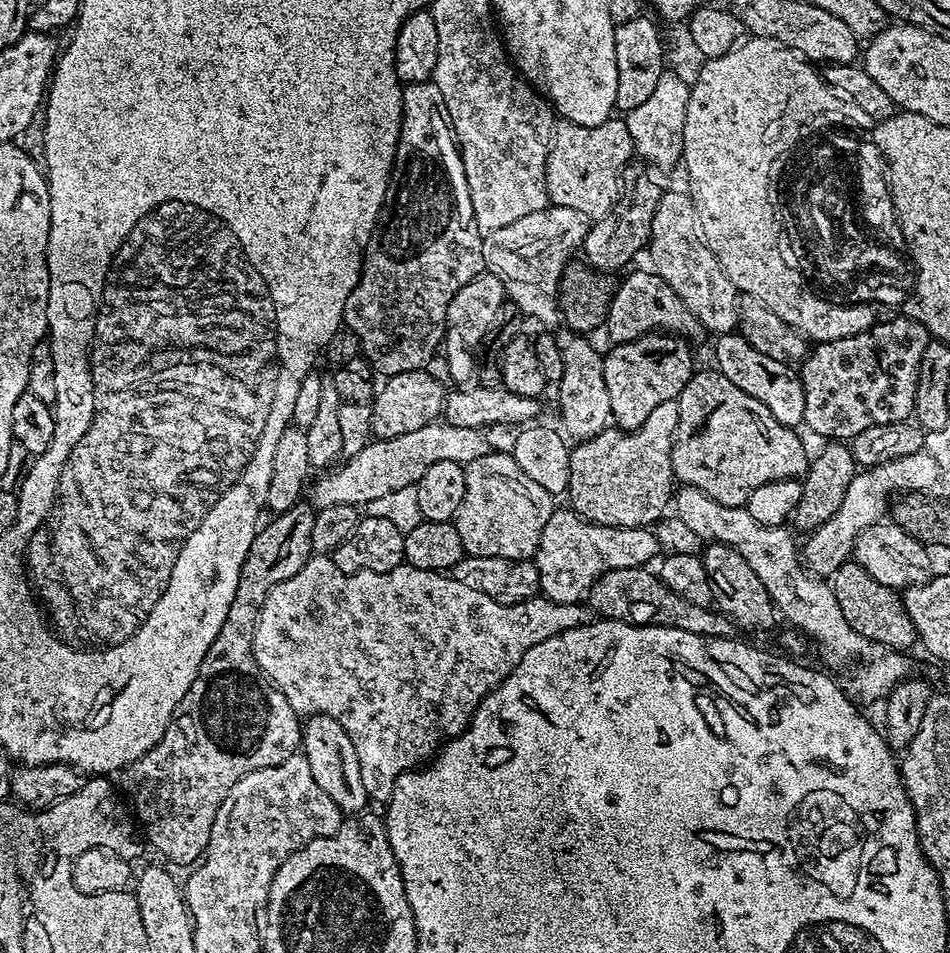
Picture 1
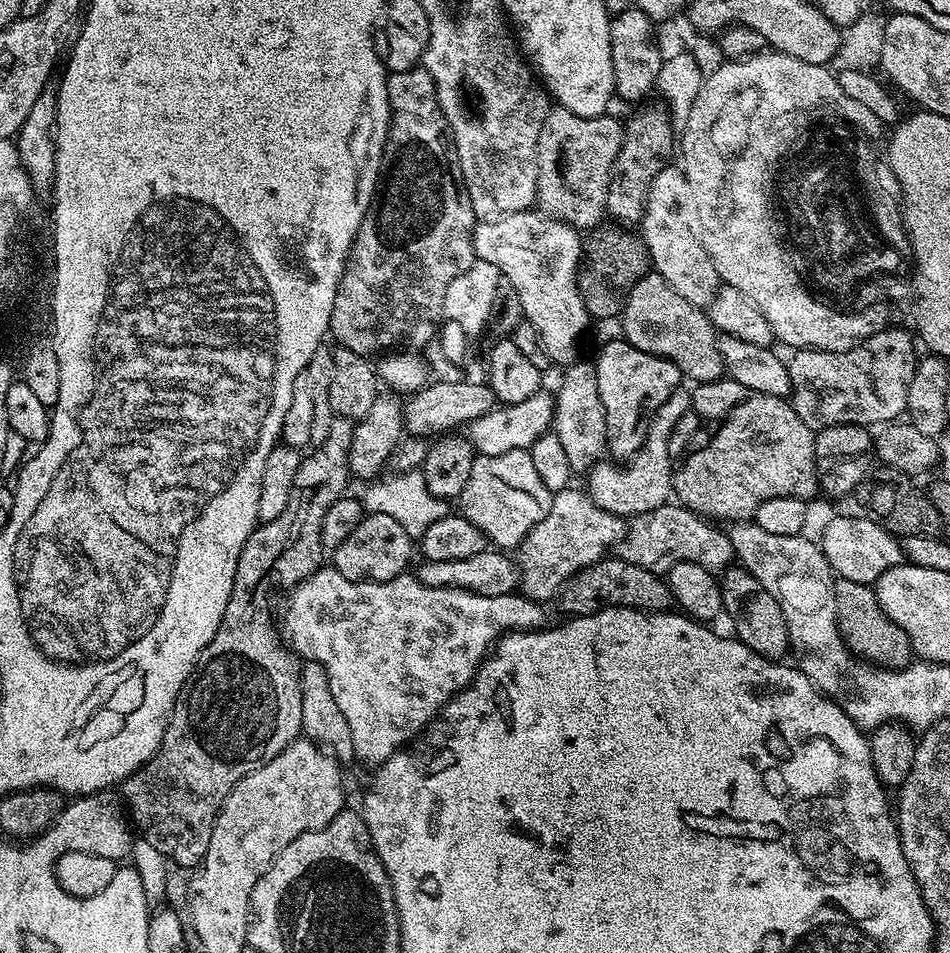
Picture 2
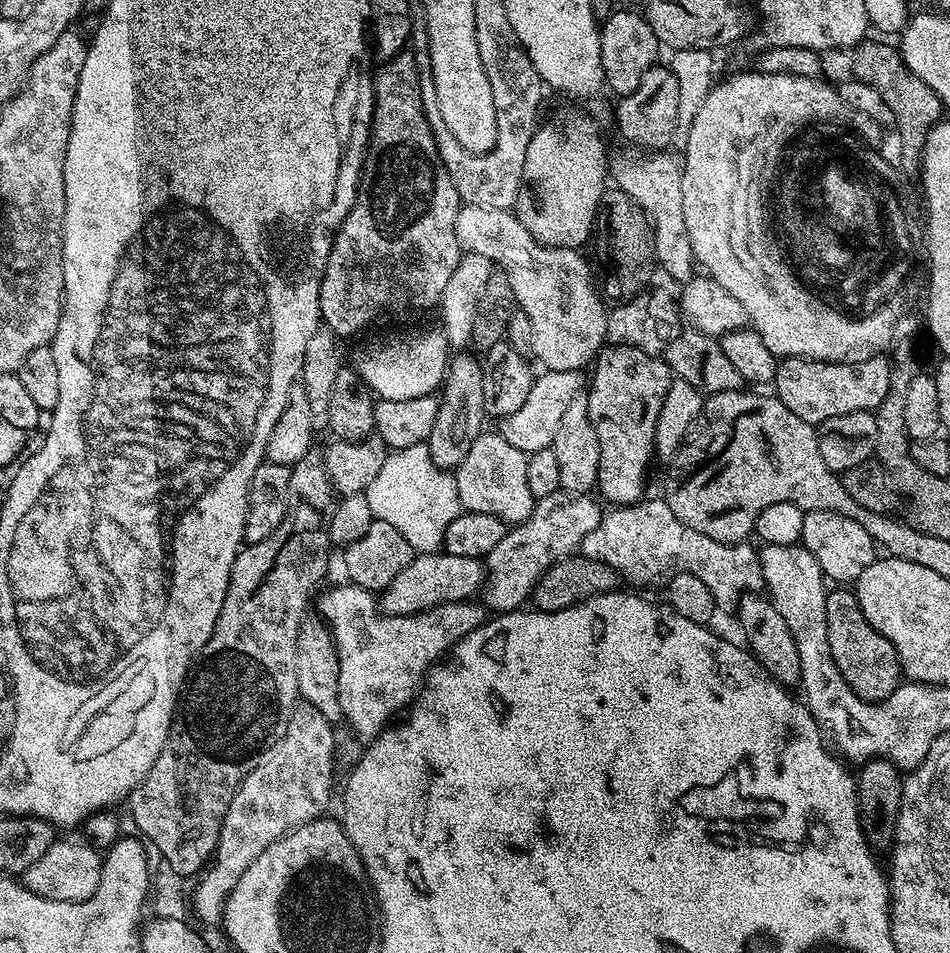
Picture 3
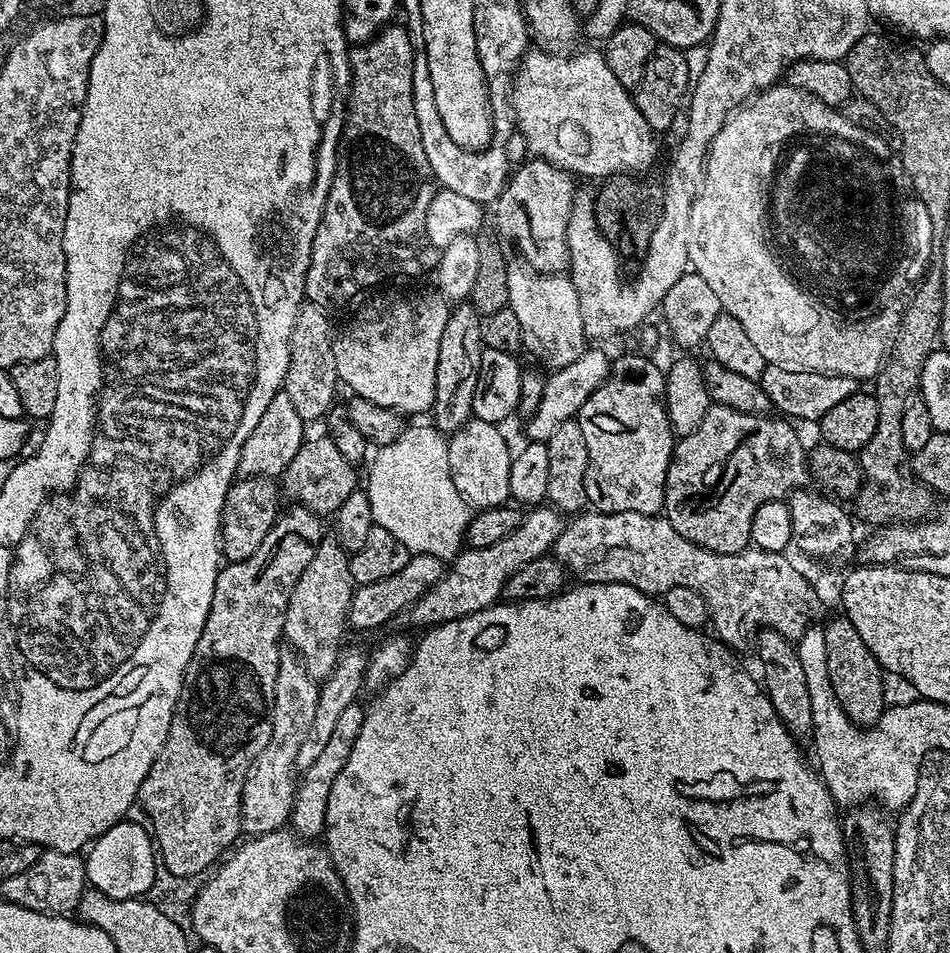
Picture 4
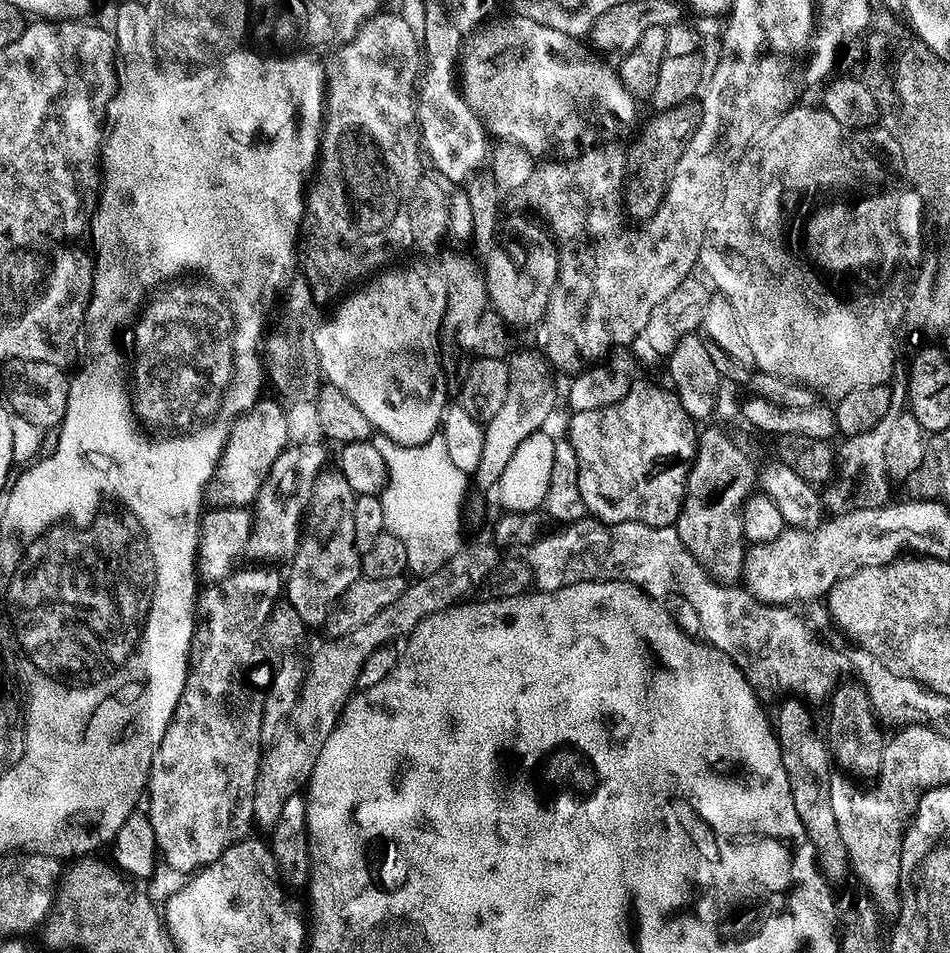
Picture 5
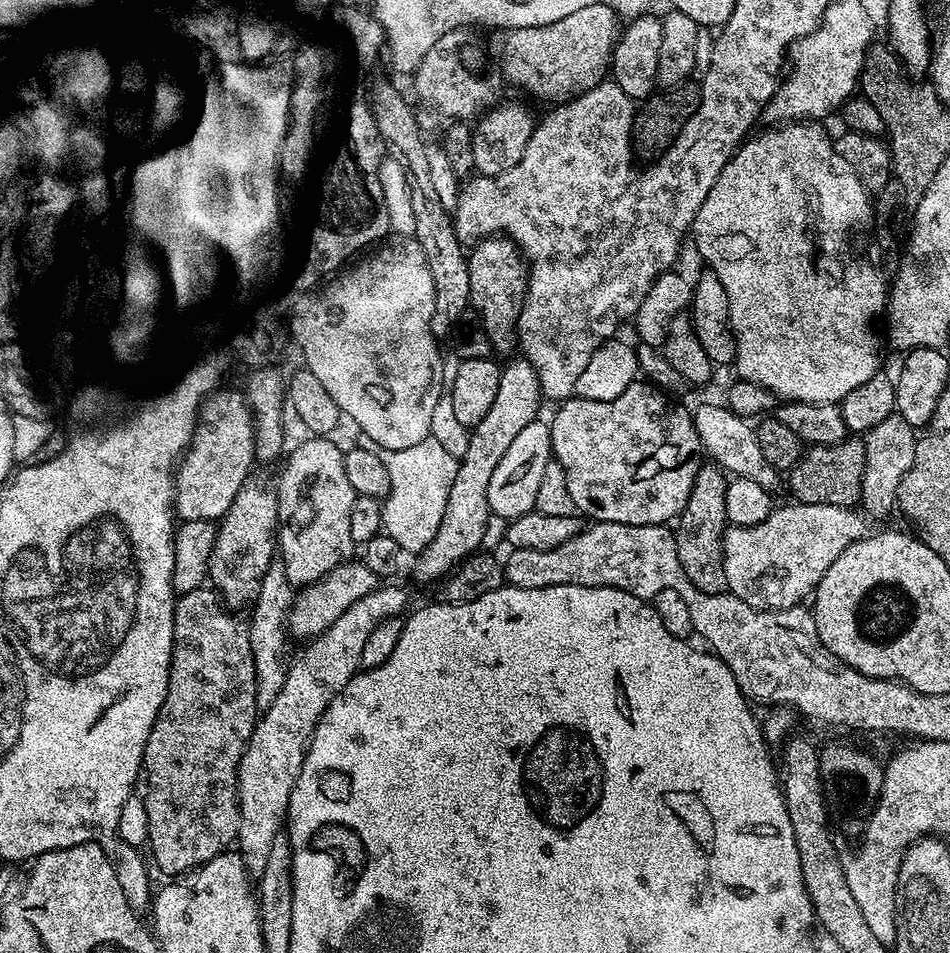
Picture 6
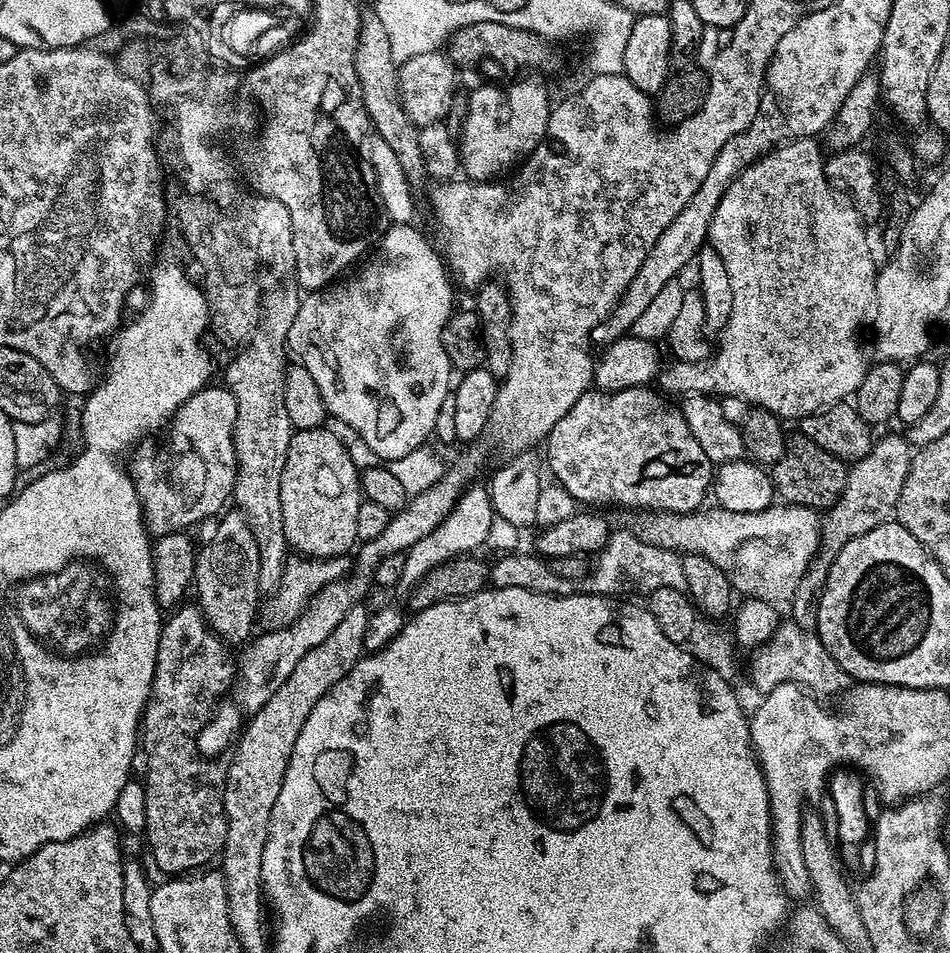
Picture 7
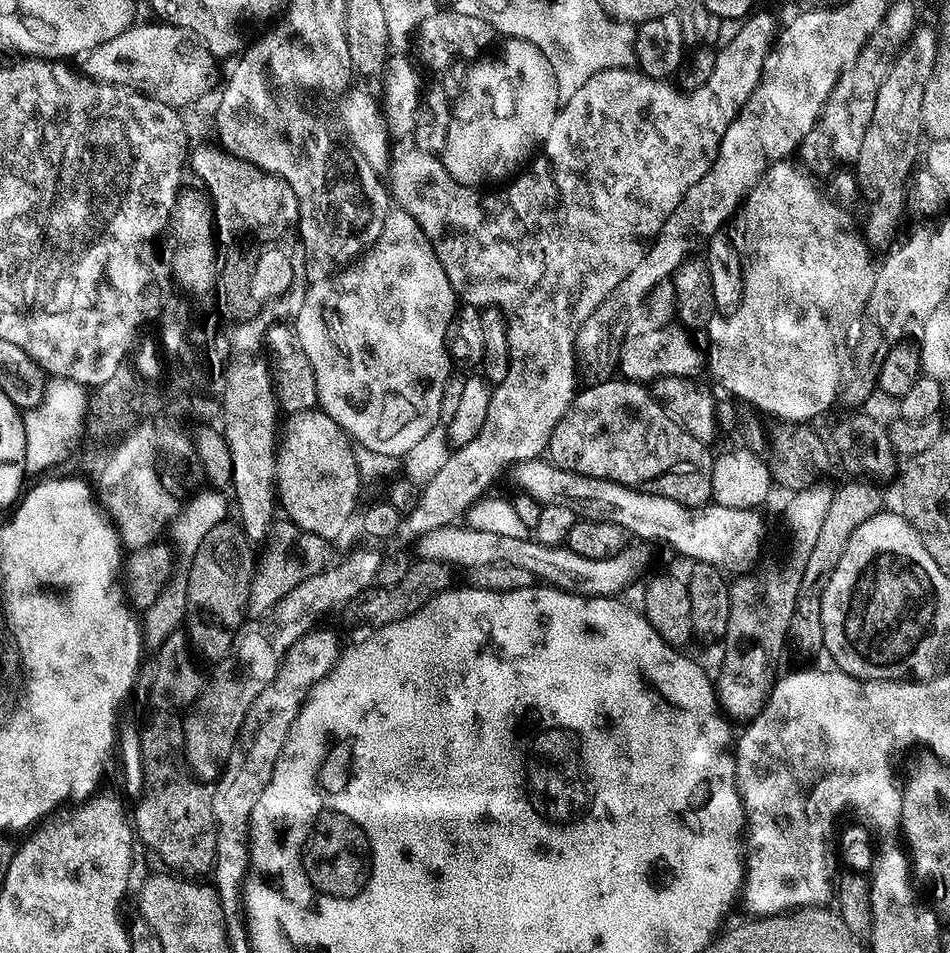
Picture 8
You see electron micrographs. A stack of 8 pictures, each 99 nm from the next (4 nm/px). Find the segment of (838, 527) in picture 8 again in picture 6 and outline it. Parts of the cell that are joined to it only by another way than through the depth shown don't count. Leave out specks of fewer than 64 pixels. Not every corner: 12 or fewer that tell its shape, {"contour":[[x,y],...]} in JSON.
{"contour":[[895,414],[867,432],[859,507],[888,516],[917,429]]}

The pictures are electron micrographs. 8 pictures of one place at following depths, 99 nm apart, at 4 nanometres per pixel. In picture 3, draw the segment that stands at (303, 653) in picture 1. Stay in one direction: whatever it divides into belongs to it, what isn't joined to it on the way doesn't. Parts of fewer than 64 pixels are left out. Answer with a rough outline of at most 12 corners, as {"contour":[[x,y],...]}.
{"contour":[[321,591],[341,717],[371,742],[486,619],[479,603],[385,616]]}

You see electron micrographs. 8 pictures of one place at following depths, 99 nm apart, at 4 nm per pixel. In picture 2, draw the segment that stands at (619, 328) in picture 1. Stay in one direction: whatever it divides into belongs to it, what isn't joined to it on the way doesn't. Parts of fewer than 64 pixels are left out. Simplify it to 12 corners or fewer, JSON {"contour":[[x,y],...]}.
{"contour":[[649,270],[618,317],[623,339],[693,385],[725,379],[720,336]]}

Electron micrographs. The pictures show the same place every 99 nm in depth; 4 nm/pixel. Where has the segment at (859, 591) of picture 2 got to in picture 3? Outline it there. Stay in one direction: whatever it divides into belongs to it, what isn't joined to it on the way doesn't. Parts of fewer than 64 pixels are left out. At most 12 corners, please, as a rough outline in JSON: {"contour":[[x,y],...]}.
{"contour":[[855,591],[826,595],[830,654],[850,690],[884,700],[902,683],[896,647]]}

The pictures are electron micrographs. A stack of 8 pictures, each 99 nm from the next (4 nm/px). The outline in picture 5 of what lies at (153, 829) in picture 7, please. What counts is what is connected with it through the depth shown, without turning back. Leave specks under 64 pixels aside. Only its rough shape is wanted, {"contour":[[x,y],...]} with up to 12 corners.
{"contour":[[272,566],[207,585],[152,759],[156,851],[195,874],[253,831],[282,596]]}

